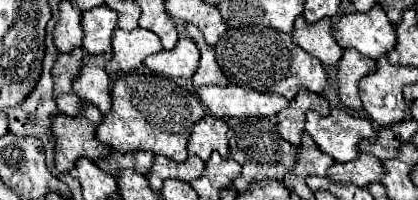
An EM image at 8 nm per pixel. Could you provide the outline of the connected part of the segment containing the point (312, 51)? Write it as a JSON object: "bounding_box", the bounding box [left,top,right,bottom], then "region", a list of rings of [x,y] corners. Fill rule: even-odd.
{"bounding_box":[293,17,343,67],"region":[[[297,17],[293,41],[309,55],[317,57],[323,65],[331,65],[331,67],[339,63],[343,53],[333,37],[331,19],[323,19],[317,25],[311,25],[305,17]]]}

